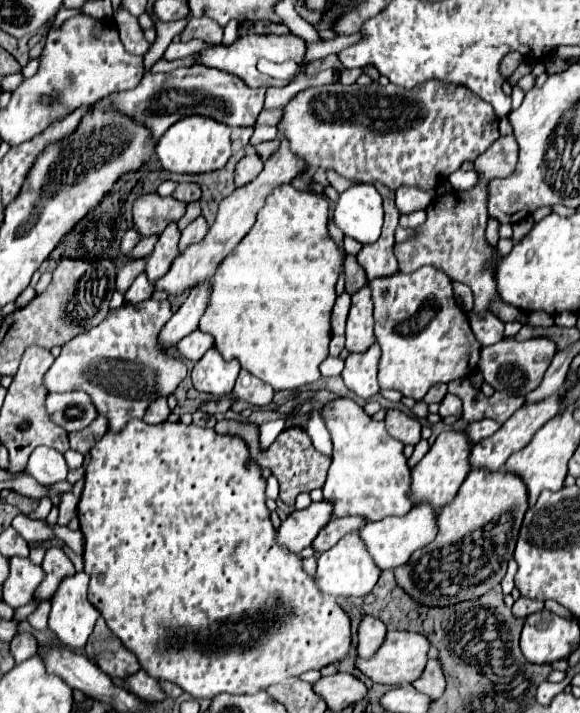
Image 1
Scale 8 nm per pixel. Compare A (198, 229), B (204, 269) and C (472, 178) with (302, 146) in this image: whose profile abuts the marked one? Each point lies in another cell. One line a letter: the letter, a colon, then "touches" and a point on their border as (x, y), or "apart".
A: apart
B: touches (293, 151)
C: touches (452, 173)

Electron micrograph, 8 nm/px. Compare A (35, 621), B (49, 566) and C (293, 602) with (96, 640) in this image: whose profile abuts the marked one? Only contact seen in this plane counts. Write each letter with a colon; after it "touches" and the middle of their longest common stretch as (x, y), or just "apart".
A: apart
B: apart
C: touches (121, 641)

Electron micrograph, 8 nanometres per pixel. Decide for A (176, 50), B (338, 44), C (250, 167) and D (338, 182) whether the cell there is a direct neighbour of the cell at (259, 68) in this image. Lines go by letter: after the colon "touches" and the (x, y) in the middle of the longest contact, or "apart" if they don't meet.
A: touches (205, 49)
B: touches (305, 54)
C: apart
D: apart

